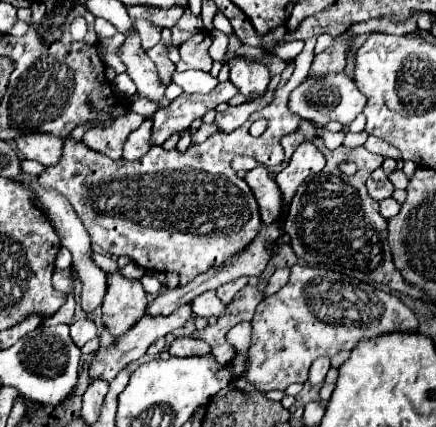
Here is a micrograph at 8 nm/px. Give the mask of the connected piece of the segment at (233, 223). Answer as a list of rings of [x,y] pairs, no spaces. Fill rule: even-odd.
[[[315,39],[305,41],[303,51],[295,57],[295,71],[291,79],[283,87],[277,87],[273,93],[273,101],[255,111],[243,127],[237,127],[231,133],[215,133],[201,145],[191,145],[187,153],[179,153],[177,149],[165,151],[161,147],[151,147],[147,155],[139,161],[114,161],[97,151],[89,151],[89,147],[85,147],[81,141],[73,143],[71,137],[67,137],[61,163],[47,167],[47,171],[39,175],[39,183],[43,187],[53,187],[69,199],[75,213],[83,221],[93,245],[99,245],[103,251],[117,257],[129,255],[145,271],[177,271],[181,277],[181,285],[189,283],[201,271],[217,267],[217,263],[223,263],[225,259],[229,259],[229,255],[235,255],[235,251],[243,251],[253,241],[253,235],[257,235],[257,231],[261,229],[257,201],[253,199],[247,183],[239,179],[231,169],[231,159],[251,156],[266,167],[279,165],[284,160],[280,139],[287,133],[293,133],[299,125],[297,115],[293,115],[285,107],[285,99],[289,97],[289,91],[293,91],[293,87],[297,87],[297,83],[307,77],[313,61],[313,45]],[[259,117],[269,121],[267,131],[261,137],[251,137],[249,125]]]

